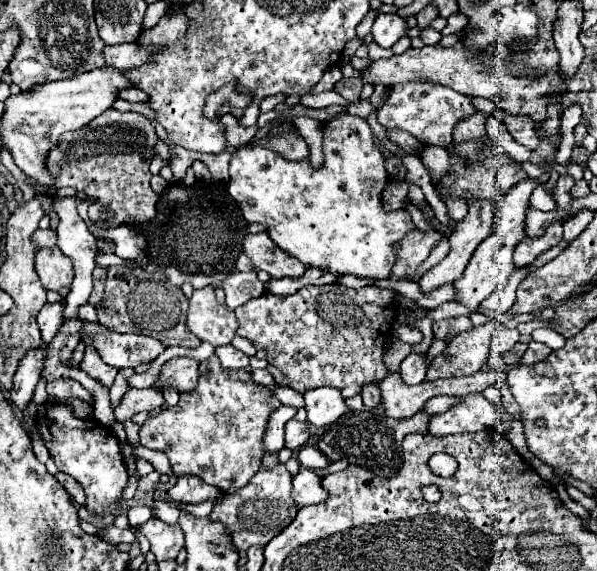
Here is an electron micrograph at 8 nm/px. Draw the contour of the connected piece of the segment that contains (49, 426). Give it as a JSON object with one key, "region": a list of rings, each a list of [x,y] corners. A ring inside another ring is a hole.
{"region":[[[43,402],[37,408],[37,430],[57,468],[75,478],[87,496],[87,510],[93,514],[117,514],[117,498],[127,486],[127,468],[121,456],[121,446],[111,428],[105,428],[97,420],[83,420],[73,414],[69,404]]]}

